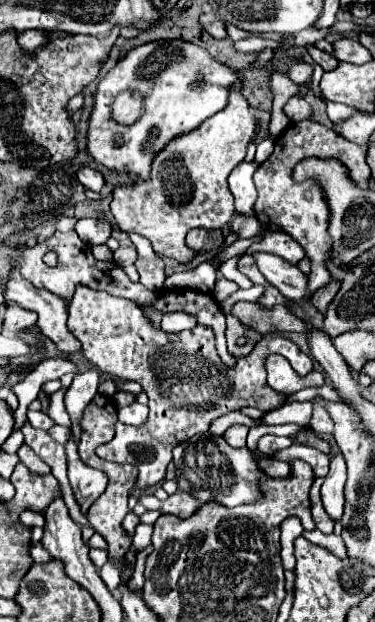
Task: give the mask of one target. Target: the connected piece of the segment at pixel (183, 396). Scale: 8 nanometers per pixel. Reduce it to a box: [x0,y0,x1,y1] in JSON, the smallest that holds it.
[68,285,312,489]

